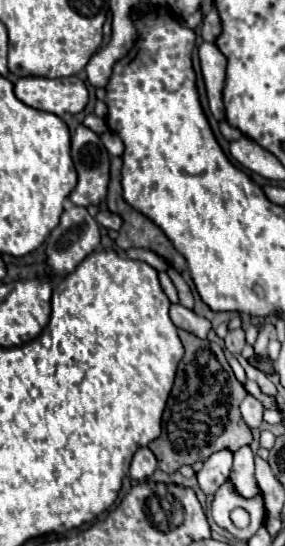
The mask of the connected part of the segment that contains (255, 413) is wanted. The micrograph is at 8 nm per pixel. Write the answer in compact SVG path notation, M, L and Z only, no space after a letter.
M247 394L245 400L241 402L241 414L243 414L243 420L247 422L247 426L251 426L251 428L263 424L263 404L251 394Z

